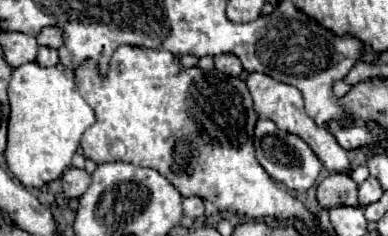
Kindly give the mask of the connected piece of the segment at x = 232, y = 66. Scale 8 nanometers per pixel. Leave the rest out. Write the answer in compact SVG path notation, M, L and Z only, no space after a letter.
M220 54L214 58L214 64L220 72L224 74L230 74L230 76L240 76L242 72L242 64L240 60L236 60L236 56L230 56L230 54Z

